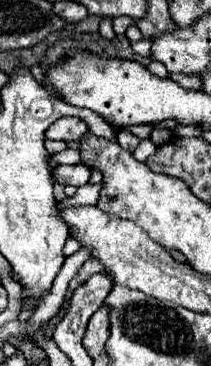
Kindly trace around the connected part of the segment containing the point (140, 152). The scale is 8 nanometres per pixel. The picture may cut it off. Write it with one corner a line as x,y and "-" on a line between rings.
145,139
145,141
141,141
141,145
135,149
135,153
133,153
133,155
135,155
135,159
137,159
137,161
145,161
145,159
147,159
147,157
151,157
155,151
157,151
157,149
155,149
155,145
153,145
149,139

